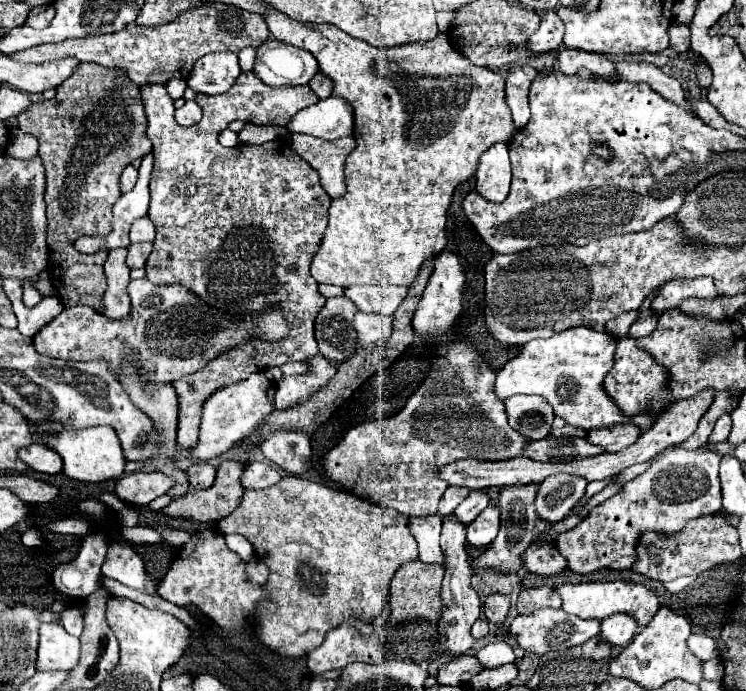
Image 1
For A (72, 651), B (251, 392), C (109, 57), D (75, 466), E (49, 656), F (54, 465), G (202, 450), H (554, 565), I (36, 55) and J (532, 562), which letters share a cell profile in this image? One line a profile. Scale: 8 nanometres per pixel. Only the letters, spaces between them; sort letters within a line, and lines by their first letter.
A E
B G
C I
D
F
H J

